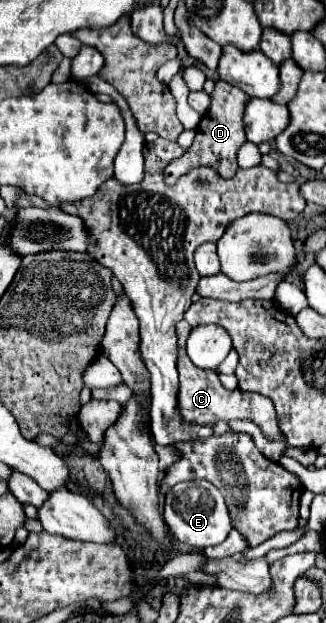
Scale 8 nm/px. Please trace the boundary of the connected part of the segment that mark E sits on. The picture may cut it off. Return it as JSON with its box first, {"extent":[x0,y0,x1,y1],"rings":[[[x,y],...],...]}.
{"extent":[163,481,233,549],"rings":[[[185,481],[185,483],[175,485],[165,495],[163,519],[169,525],[171,533],[179,541],[189,543],[195,549],[205,549],[205,547],[211,547],[211,545],[219,545],[229,535],[229,531],[233,529],[227,505],[223,501],[223,495],[209,481]]]}

